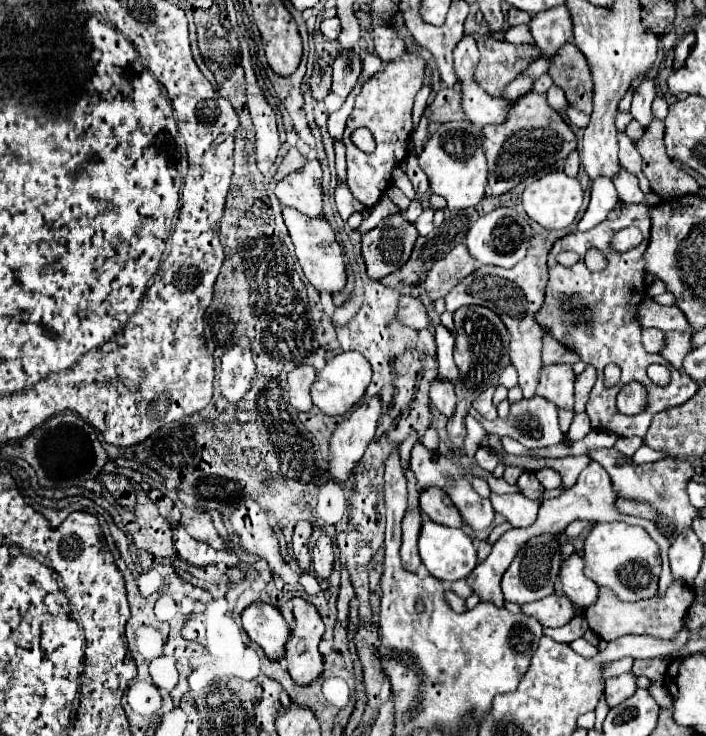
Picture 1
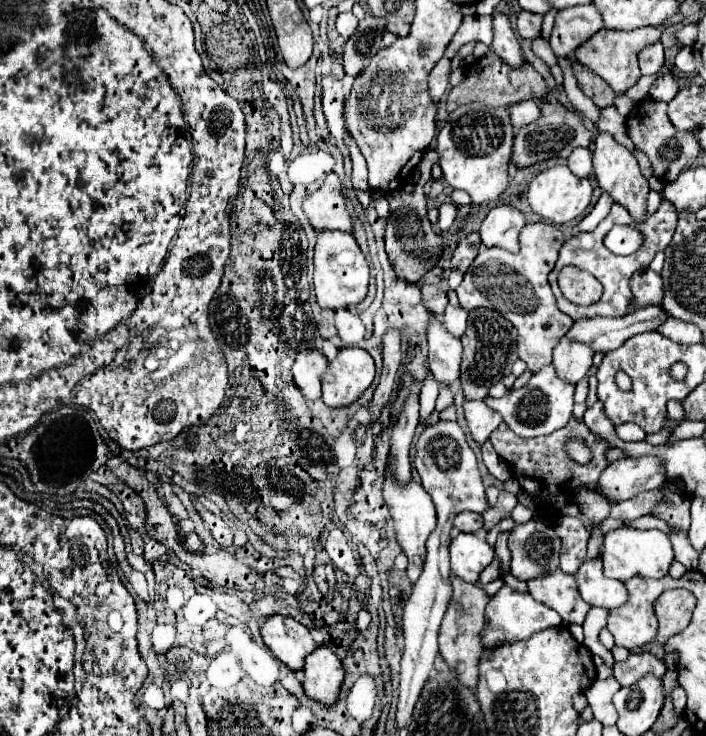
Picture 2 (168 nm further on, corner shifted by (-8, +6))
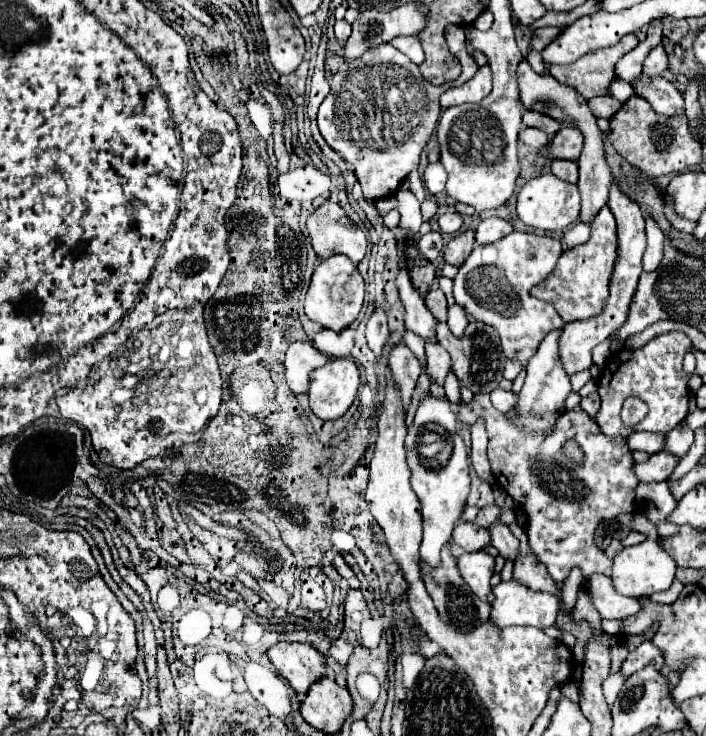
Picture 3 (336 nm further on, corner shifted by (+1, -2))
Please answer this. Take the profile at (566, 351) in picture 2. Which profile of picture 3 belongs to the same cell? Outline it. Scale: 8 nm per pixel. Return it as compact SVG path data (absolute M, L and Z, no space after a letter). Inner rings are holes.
M612 183L608 207L618 223L618 257L616 257L616 265L614 265L614 271L610 277L610 295L602 307L600 315L564 325L564 333L560 339L560 359L562 359L564 371L568 371L568 375L574 375L578 371L592 367L592 349L598 343L602 343L606 337L612 337L618 327L622 327L622 323L626 321L628 309L630 309L630 299L634 297L634 289L638 285L638 277L642 273L640 261L642 261L642 253L646 247L646 233L644 233L644 217L642 217L638 203L628 199L620 191L620 187L616 183Z

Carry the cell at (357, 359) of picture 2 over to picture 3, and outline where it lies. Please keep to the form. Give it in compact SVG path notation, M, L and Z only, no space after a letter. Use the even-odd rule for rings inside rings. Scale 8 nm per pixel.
M332 359L310 373L310 409L324 421L340 419L356 399L360 371L350 359Z

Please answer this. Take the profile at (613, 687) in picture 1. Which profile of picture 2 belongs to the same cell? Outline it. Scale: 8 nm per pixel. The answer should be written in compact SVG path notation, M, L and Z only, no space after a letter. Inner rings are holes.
M641 653L641 655L629 655L627 661L615 663L615 669L613 669L613 677L621 683L621 687L631 687L647 673L661 679L665 675L665 663L655 659L649 653Z

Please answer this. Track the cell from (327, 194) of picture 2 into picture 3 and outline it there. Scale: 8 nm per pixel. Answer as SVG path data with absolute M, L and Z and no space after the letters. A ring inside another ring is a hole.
M330 199L322 203L322 207L308 217L306 225L312 247L320 259L328 259L340 253L358 265L366 255L368 241L364 231L352 223L338 203Z

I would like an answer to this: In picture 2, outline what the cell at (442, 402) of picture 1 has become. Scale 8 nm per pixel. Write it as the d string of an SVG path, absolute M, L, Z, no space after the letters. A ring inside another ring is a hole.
M435 317L429 323L429 367L439 385L451 387L459 379L461 367L461 341L447 333L443 321Z

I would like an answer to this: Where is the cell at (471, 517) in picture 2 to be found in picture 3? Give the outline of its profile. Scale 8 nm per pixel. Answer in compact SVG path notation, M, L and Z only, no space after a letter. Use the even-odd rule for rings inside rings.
M460 523L452 531L452 541L464 551L482 551L490 545L490 533L476 523Z

